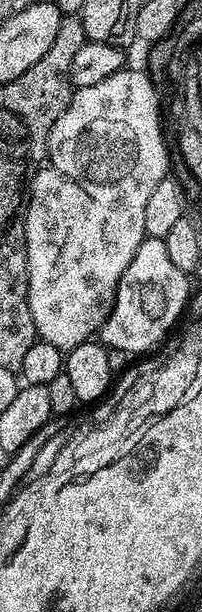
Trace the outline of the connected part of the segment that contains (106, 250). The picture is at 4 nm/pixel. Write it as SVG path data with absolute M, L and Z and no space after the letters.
M124 67L120 71L116 71L114 75L108 75L108 79L101 80L93 87L73 90L70 102L66 104L66 110L52 123L50 134L46 140L46 153L48 154L48 161L50 157L50 165L43 164L33 174L28 185L28 200L24 205L28 311L32 313L35 334L41 340L52 343L52 347L63 351L80 347L80 343L91 340L101 330L102 322L110 313L110 307L114 295L118 291L120 279L124 275L124 271L128 271L128 263L132 263L140 243L147 238L144 231L144 211L148 207L148 198L151 197L152 190L156 188L156 183L163 181L171 168L170 153L162 139L162 121L158 118L158 93L154 90L153 83L150 82L152 80L151 74L146 71L141 73L138 69L130 68Z

